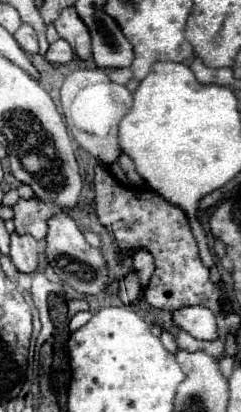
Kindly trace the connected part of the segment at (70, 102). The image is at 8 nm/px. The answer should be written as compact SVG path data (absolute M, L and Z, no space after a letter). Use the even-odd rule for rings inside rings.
M79 69L79 71L73 71L63 81L61 103L63 103L67 127L73 133L75 141L85 151L89 151L95 159L99 159L103 165L113 165L121 155L117 125L133 105L131 91L125 85L113 83L107 77L107 73L101 73L101 69ZM77 109L82 109L81 113L77 113Z

